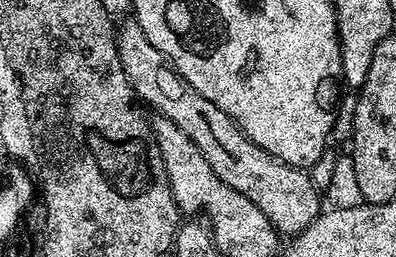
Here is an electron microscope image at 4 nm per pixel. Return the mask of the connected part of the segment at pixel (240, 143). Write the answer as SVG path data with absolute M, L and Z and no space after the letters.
M128 18L124 25L119 25L116 33L118 54L122 58L122 70L126 70L126 78L130 82L137 101L149 104L153 113L165 116L182 134L186 134L202 150L206 162L210 162L210 170L226 182L238 194L246 194L266 218L275 226L277 233L295 234L306 230L322 211L322 196L312 184L309 173L303 168L291 168L274 158L266 150L262 150L244 131L210 98L202 98L194 86L190 86L180 78L170 61L155 48L142 34L142 26L138 26L135 18Z

